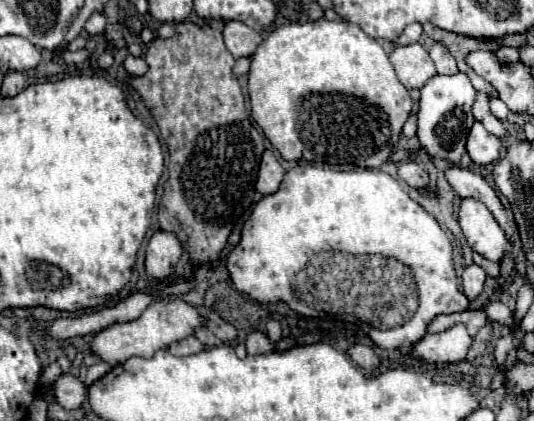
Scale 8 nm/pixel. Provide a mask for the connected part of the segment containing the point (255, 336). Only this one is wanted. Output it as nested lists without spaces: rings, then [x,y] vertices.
[[[253,331],[247,337],[247,353],[249,355],[261,355],[261,353],[273,353],[273,343],[267,339],[265,333]]]

